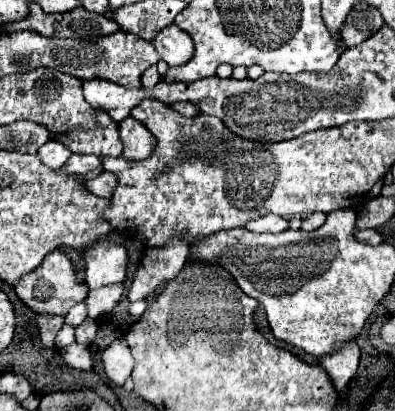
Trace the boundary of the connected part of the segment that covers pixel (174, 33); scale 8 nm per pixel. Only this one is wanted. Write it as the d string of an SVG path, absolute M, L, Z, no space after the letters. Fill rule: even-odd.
M170 24L158 32L158 36L152 40L154 48L158 50L160 58L168 62L168 66L180 66L182 62L190 60L190 54L194 50L192 38L180 30L176 24Z

